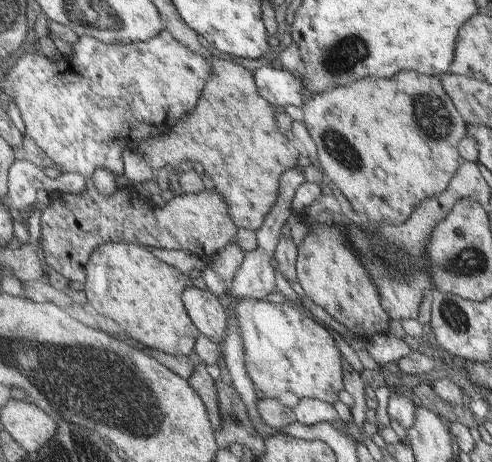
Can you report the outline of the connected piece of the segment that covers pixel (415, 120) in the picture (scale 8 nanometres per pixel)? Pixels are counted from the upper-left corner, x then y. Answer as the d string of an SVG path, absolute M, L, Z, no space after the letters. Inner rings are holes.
M405 70L389 80L363 78L345 88L335 88L325 94L317 92L303 99L300 109L303 124L315 143L324 179L339 188L353 204L353 210L365 214L369 223L391 220L391 224L401 224L419 204L441 195L456 175L457 142L467 136L467 129L459 110L433 75ZM399 118L405 122L405 128L399 128Z

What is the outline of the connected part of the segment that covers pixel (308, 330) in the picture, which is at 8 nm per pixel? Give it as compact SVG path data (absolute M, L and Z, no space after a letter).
M263 297L239 298L235 302L235 318L237 318L237 328L243 344L243 360L245 369L248 371L249 380L253 382L255 390L265 394L266 398L277 400L279 403L293 409L302 399L316 399L326 404L332 405L337 400L337 392L343 388L341 384L341 360L339 352L333 346L331 336L313 320L307 316L299 314L291 306L279 306L271 304Z

